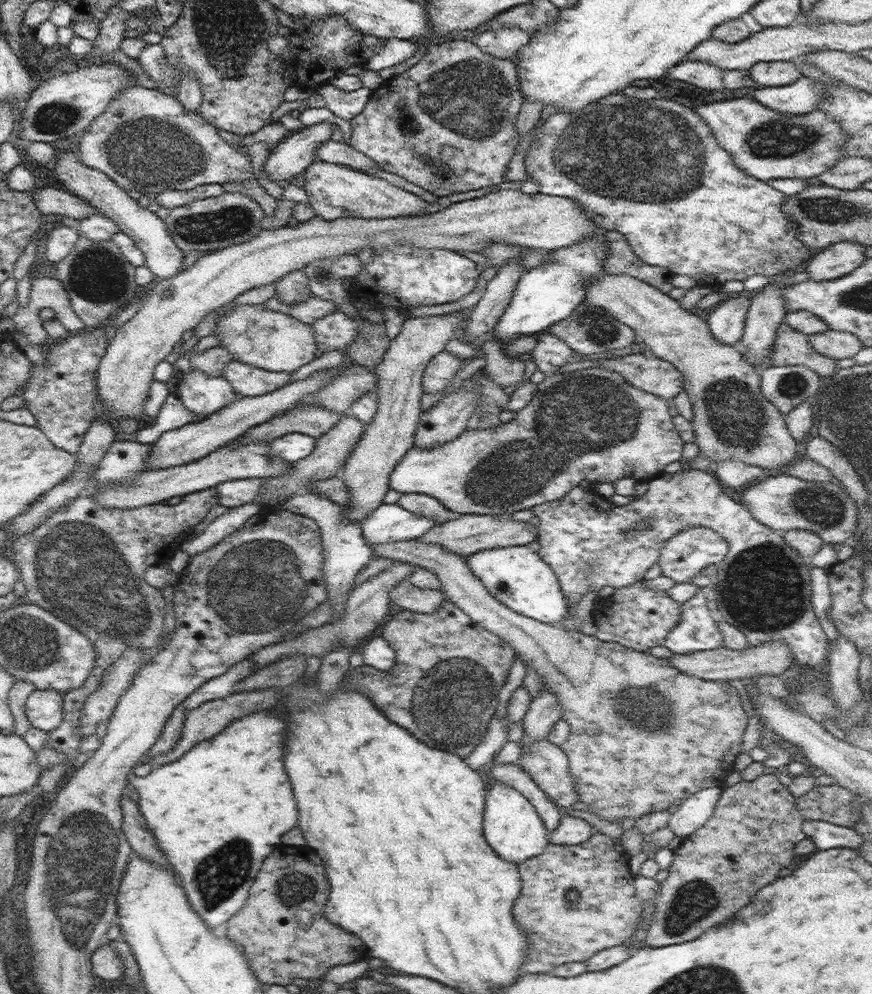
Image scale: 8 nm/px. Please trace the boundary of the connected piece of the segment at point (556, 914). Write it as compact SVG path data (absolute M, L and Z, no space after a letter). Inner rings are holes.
M594 828L594 833L590 835L590 839L586 840L582 844L577 845L558 845L549 844L542 854L538 854L535 858L530 858L528 861L522 862L518 865L519 874L521 878L522 889L520 889L520 895L518 899L514 901L514 907L512 907L512 914L514 914L514 920L516 924L520 926L520 930L526 934L526 940L528 940L528 947L526 947L526 955L524 955L524 961L520 965L520 971L522 973L549 973L554 968L564 963L569 962L587 962L592 958L594 954L610 947L615 947L620 944L626 944L630 938L634 937L635 932L640 928L641 913L643 912L640 899L636 895L635 889L635 875L630 871L629 861L631 859L630 853L622 848L622 844L617 838L611 838L607 835L600 833L598 829Z

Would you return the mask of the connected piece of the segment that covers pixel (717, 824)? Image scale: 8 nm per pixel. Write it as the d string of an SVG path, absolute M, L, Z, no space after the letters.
M772 772L750 782L740 781L724 786L708 822L685 837L682 844L673 850L674 860L667 868L668 877L660 883L660 893L654 897L654 919L644 934L648 946L670 946L694 940L709 927L716 928L726 918L732 918L738 910L742 910L763 886L774 882L778 872L794 860L794 846L807 838L803 831L803 819L790 787L782 785Z

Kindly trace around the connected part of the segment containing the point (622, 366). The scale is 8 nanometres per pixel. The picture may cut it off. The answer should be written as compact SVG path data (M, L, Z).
M636 353L606 359L598 366L622 375L634 387L654 393L671 404L678 393L684 392L684 376L679 370L652 354Z

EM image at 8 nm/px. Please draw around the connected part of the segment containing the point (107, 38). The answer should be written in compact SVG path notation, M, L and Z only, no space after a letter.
M110 7L108 15L104 17L99 26L99 33L93 43L99 54L114 54L120 51L120 44L127 31L126 21L132 16L128 11L118 7Z

